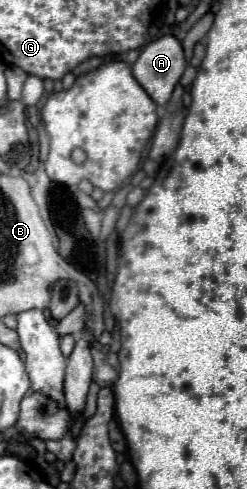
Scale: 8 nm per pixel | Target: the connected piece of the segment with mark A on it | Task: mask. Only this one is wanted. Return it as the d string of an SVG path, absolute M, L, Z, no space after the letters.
M161 36L141 50L131 72L151 100L157 106L165 106L185 66L181 42L175 36Z

